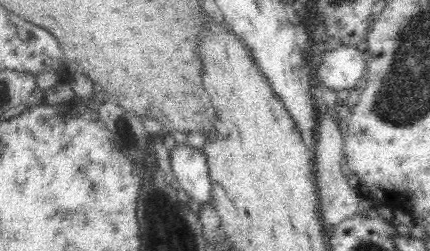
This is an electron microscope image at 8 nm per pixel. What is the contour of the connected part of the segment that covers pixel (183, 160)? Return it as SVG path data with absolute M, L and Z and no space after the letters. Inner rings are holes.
M176 143L169 152L172 181L182 188L187 198L197 204L205 204L209 199L209 170L205 154L195 147Z

